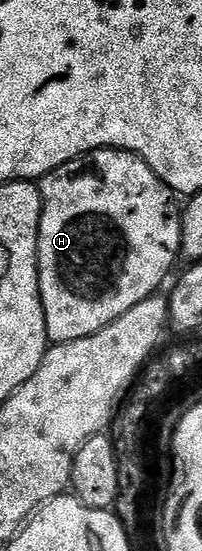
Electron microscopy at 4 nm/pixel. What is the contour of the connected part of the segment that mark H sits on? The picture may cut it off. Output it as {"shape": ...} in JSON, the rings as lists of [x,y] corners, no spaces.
{"shape":[[[94,150],[92,154],[85,154],[82,158],[71,160],[59,168],[55,168],[50,174],[46,174],[44,178],[40,179],[39,189],[41,192],[41,223],[39,224],[39,244],[37,245],[37,271],[39,272],[41,303],[50,343],[74,342],[83,340],[92,334],[98,334],[107,324],[119,320],[119,316],[123,316],[123,312],[135,308],[135,304],[154,297],[160,291],[157,289],[164,284],[165,277],[172,272],[173,265],[179,262],[183,210],[179,205],[178,195],[174,194],[172,188],[138,154],[129,154],[125,150]]]}

